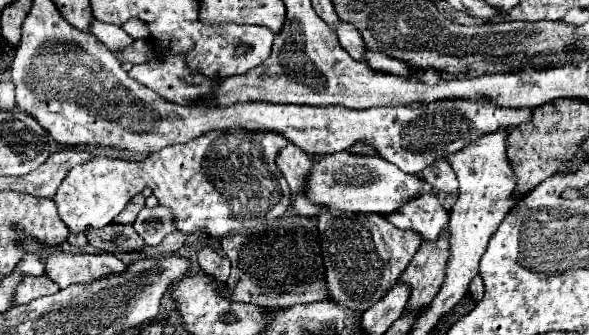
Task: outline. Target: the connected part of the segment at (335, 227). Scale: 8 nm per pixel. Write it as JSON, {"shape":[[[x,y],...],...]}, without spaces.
{"shape":[[[324,210],[318,216],[318,230],[332,300],[360,312],[386,294],[422,242],[420,234],[396,228],[384,214],[332,214]]]}

